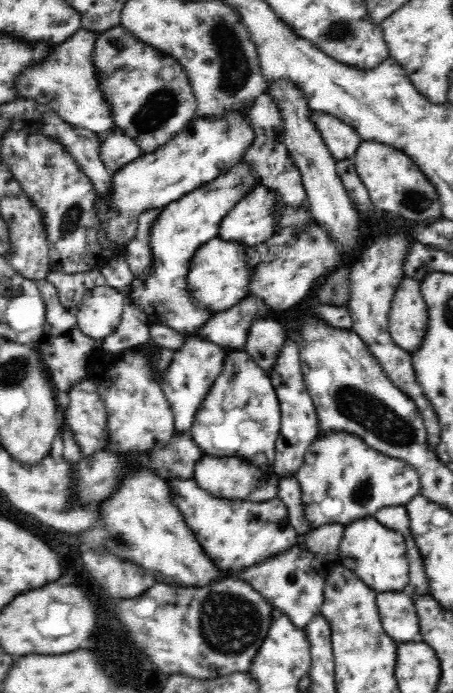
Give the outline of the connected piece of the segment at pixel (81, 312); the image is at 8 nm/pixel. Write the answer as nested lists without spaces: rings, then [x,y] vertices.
[[[108,285],[94,288],[75,310],[78,328],[95,340],[110,334],[121,320],[122,294]]]

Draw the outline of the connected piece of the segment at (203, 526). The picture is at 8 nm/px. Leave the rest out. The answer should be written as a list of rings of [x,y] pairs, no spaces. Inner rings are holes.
[[[193,478],[174,480],[168,482],[168,486],[186,523],[192,527],[206,553],[222,569],[237,571],[264,562],[272,555],[292,548],[300,540],[296,529],[289,522],[286,503],[278,496],[262,502],[218,498],[202,490]]]

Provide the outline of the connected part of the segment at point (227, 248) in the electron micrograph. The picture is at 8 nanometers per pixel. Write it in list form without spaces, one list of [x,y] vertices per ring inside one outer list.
[[[217,237],[206,242],[197,254],[194,254],[188,282],[193,298],[200,305],[206,305],[212,309],[212,312],[218,312],[230,308],[242,297],[248,296],[252,282],[252,267],[248,265],[249,248],[250,246],[244,242]]]

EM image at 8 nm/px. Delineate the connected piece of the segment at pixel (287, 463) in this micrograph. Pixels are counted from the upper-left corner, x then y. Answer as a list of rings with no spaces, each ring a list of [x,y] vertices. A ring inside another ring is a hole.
[[[288,338],[286,342],[284,342],[280,354],[278,365],[266,370],[268,376],[271,378],[272,384],[276,387],[282,413],[281,429],[276,440],[274,472],[279,477],[292,478],[292,476],[295,477],[296,472],[300,470],[305,452],[308,450],[310,443],[319,434],[320,421],[318,420],[313,398],[305,387],[298,343]]]

